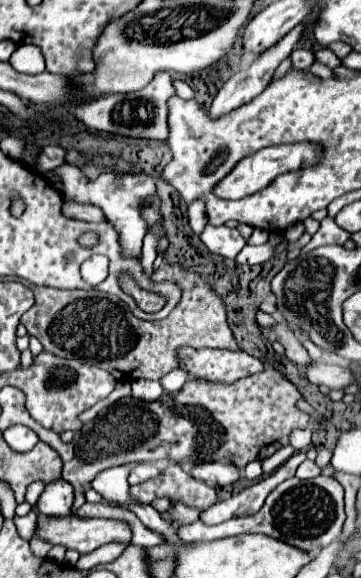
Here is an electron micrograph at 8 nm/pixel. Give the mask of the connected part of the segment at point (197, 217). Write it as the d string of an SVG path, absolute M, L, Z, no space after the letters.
M197 199L195 203L189 205L187 217L189 217L189 227L193 229L193 233L201 235L205 225L207 225L207 213L205 213L205 207L203 207L203 199Z

